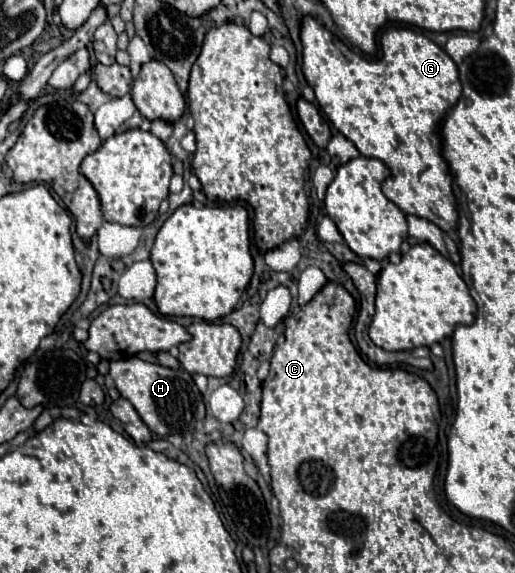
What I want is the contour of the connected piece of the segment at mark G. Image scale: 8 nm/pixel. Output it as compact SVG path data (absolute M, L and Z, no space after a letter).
M302 16L300 26L300 42L302 42L302 72L306 82L312 86L320 108L326 118L340 130L348 140L352 140L362 156L382 160L390 176L382 184L382 192L388 200L392 200L402 212L426 218L440 226L444 232L450 232L458 224L456 200L452 194L452 176L448 172L446 162L442 160L438 126L448 108L456 104L462 94L462 86L458 80L458 68L452 58L436 46L426 36L408 30L408 28L388 28L384 32L384 52L382 58L364 58L358 52L350 52L350 48L332 36L314 16Z

